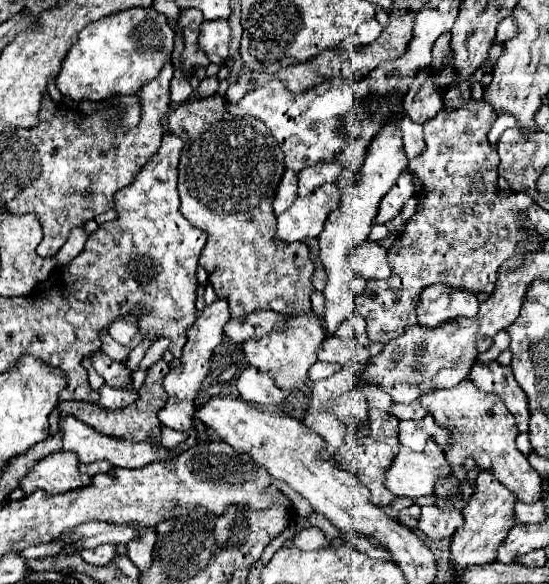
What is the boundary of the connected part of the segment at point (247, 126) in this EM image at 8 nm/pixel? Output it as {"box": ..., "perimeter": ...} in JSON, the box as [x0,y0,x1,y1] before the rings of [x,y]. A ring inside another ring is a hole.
{"box":[165,96,315,318],"perimeter":[[[219,96],[193,98],[175,106],[165,124],[171,134],[177,134],[185,140],[178,165],[178,193],[181,202],[181,214],[197,228],[205,230],[207,244],[201,254],[201,266],[209,272],[209,282],[215,292],[221,294],[231,306],[231,318],[243,318],[253,310],[273,310],[283,316],[297,316],[311,310],[311,274],[315,270],[309,248],[305,242],[285,244],[275,238],[275,214],[271,208],[273,194],[279,186],[279,180],[285,172],[283,152],[277,146],[275,138],[269,134],[269,128],[251,116],[237,118],[225,110],[225,100]]]}

